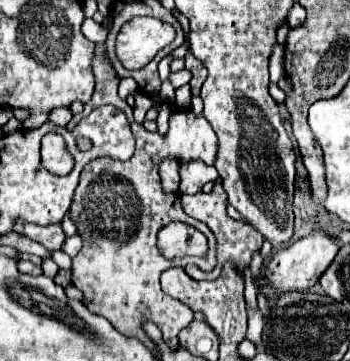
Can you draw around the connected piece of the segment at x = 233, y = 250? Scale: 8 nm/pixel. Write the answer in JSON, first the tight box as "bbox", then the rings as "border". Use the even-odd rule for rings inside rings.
{"bbox":[181,180,263,272],"border":[[[219,180],[215,182],[215,186],[209,194],[197,192],[193,196],[181,196],[181,204],[183,204],[183,212],[187,212],[187,216],[193,216],[193,218],[205,222],[217,238],[217,266],[211,272],[219,272],[219,262],[227,262],[227,260],[235,260],[239,270],[243,270],[245,264],[251,262],[251,254],[261,248],[263,236],[253,226],[241,224],[241,222],[227,216],[227,212],[225,212],[227,194],[225,194],[223,186],[219,186]]]}

